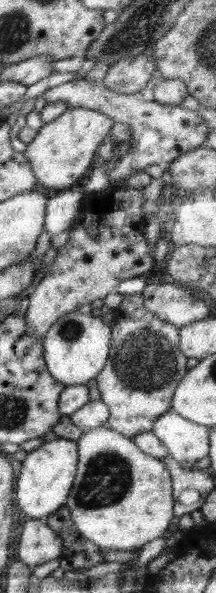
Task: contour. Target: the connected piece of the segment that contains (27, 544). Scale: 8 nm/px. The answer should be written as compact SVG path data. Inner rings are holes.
M28 520L24 524L18 546L18 560L30 568L59 558L63 547L57 532L40 520Z

